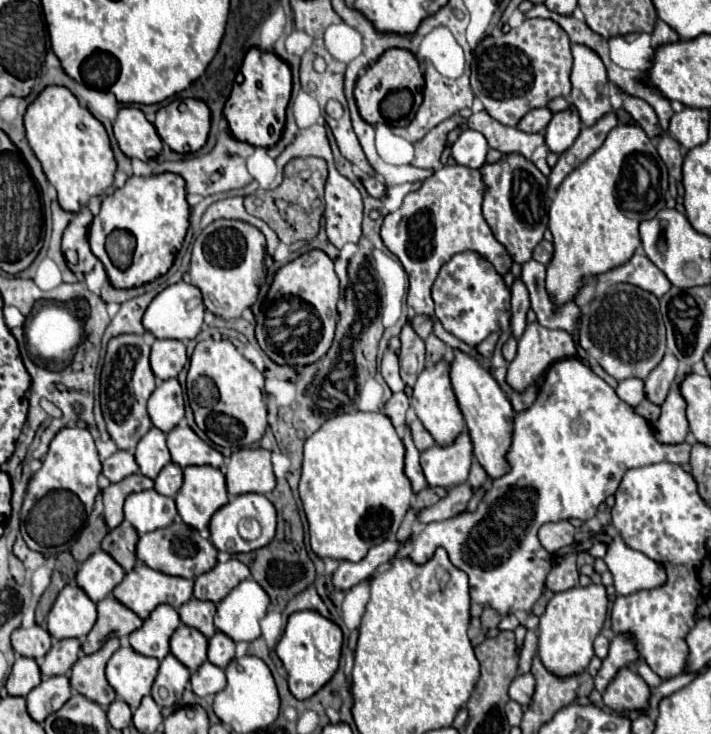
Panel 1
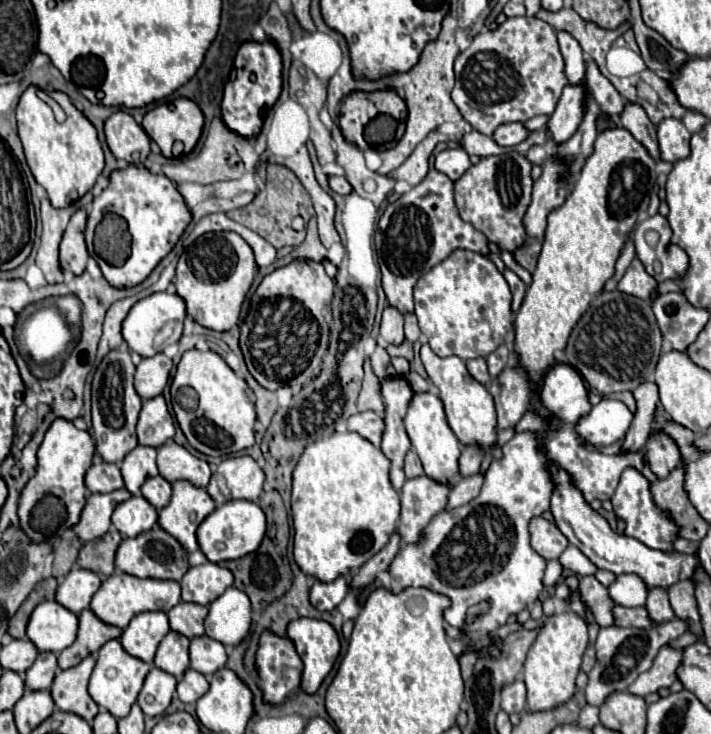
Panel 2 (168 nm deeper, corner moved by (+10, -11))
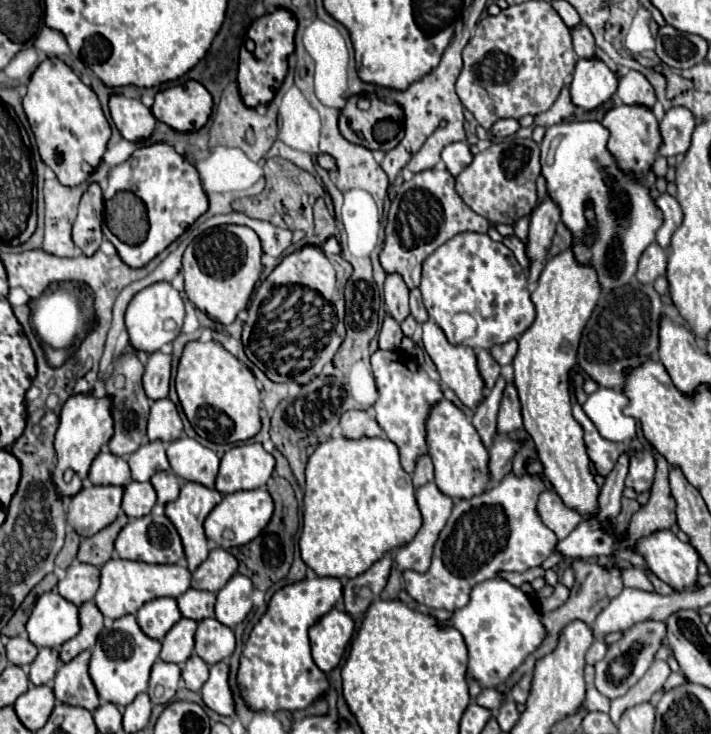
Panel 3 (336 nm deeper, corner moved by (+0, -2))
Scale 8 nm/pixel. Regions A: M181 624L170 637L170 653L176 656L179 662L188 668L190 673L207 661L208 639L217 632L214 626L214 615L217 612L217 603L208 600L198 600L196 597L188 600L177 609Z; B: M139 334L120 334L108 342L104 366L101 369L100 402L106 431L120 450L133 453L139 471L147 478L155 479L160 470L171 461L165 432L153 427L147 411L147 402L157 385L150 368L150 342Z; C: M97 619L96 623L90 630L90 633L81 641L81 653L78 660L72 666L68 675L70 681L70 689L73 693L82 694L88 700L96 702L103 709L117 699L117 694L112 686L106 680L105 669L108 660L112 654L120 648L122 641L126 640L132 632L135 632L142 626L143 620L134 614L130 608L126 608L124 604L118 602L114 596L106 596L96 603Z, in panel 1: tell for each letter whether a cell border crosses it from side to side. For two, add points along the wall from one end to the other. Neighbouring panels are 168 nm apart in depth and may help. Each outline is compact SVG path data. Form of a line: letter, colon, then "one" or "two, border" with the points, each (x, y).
A: two, border (181, 623), (195, 627), (207, 639)
B: two, border (153, 427), (137, 442), (134, 453)
C: two, border (122, 640), (111, 636), (98, 651), (82, 654)

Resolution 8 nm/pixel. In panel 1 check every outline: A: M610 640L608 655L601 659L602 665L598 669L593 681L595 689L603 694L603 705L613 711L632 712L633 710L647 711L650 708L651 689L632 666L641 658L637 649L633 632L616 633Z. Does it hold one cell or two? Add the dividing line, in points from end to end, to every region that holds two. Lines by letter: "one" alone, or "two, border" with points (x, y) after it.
A: two, border (631, 667), (623, 667), (609, 682), (603, 693)

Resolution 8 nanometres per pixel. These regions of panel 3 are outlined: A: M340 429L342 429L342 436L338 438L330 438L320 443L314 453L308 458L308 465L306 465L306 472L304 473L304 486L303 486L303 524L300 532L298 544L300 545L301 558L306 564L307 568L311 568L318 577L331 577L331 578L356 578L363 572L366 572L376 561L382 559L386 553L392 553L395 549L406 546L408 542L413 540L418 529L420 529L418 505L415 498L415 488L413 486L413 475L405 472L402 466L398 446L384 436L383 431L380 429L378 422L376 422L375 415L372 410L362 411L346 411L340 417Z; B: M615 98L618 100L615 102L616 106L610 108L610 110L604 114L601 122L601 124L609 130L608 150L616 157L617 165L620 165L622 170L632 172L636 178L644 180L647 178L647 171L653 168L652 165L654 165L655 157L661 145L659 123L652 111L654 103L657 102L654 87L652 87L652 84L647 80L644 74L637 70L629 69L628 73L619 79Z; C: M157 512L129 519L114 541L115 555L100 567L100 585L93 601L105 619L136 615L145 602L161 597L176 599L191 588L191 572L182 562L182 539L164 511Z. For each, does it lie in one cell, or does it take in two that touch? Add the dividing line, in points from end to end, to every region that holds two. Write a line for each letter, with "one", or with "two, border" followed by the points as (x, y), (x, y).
A: two, border (342, 436), (350, 439), (365, 436), (383, 436)
B: two, border (617, 101), (624, 103), (643, 102), (651, 109)
C: two, border (115, 555), (124, 559), (146, 561), (148, 563), (181, 562)

